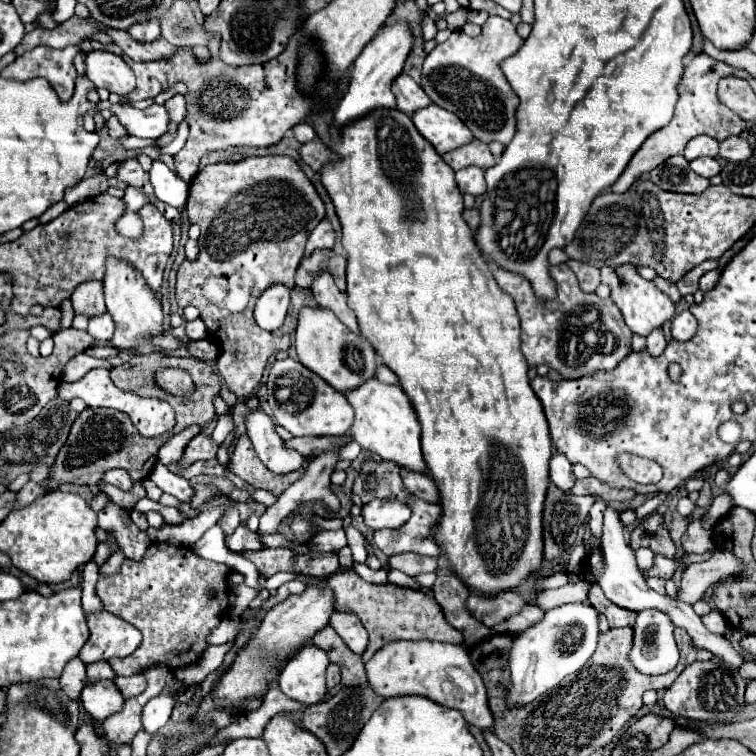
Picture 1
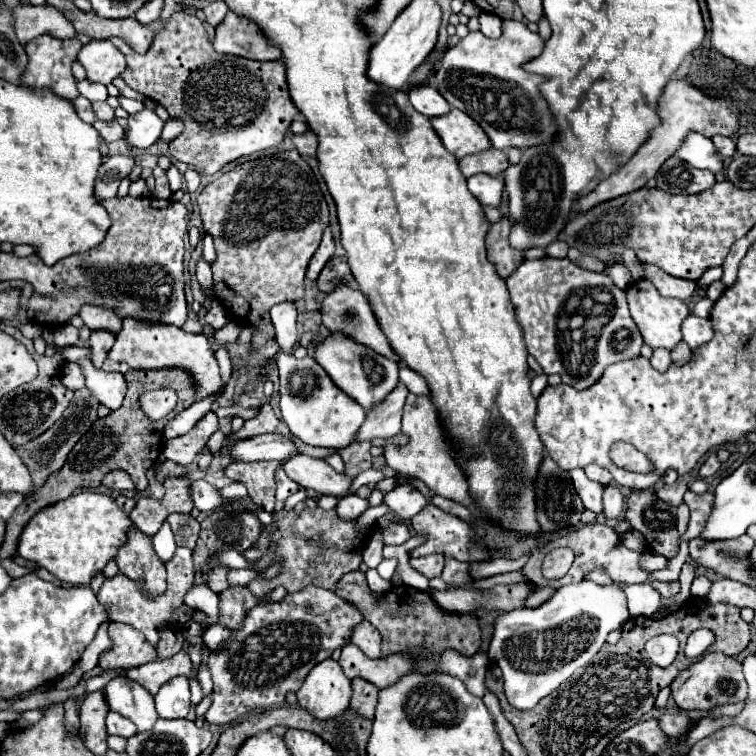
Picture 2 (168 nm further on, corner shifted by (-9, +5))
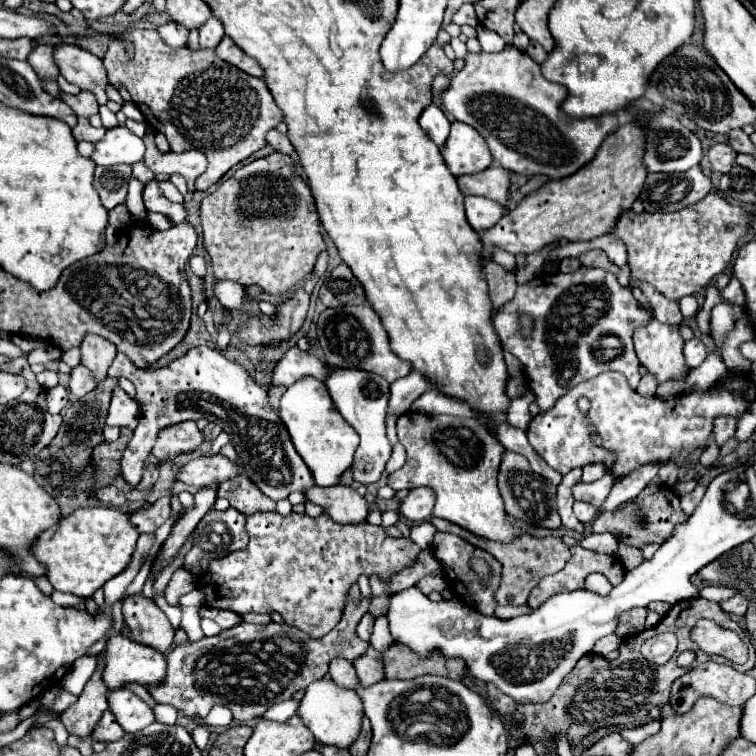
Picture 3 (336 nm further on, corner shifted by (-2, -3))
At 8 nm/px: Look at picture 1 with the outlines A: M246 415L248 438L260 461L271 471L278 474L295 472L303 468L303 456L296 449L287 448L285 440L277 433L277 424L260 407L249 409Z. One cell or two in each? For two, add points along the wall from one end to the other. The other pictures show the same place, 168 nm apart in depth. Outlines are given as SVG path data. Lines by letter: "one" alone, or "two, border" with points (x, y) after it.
A: one

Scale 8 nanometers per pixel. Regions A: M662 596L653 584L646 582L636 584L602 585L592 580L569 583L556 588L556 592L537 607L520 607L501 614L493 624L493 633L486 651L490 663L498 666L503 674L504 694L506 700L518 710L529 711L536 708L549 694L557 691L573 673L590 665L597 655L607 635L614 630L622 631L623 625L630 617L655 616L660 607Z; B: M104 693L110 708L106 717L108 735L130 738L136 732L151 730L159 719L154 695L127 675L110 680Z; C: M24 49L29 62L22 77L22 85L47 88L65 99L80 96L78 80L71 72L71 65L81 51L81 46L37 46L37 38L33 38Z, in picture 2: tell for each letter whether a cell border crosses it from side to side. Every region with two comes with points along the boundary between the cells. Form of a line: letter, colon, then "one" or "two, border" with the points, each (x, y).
A: two, border (622, 586), (621, 589), (630, 616)
B: two, border (110, 710), (112, 709), (126, 717), (138, 731)
C: one

